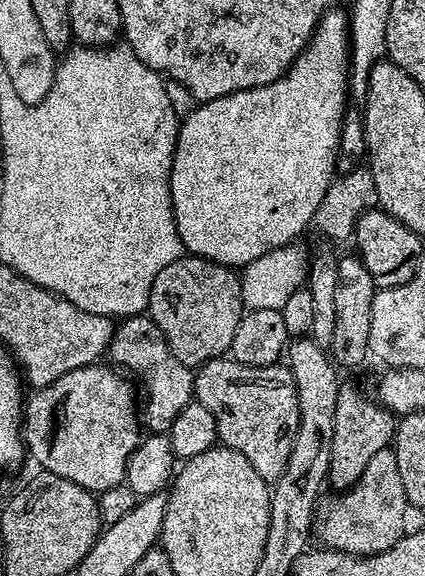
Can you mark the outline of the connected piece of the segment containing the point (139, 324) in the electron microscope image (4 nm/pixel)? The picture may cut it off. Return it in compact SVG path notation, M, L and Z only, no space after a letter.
M134 314L133 317L120 319L116 323L107 358L114 367L128 372L134 379L142 378L145 381L143 426L146 431L154 434L168 432L171 424L175 424L175 416L179 416L179 412L183 412L183 408L194 401L194 371L175 360L163 332L145 314Z

